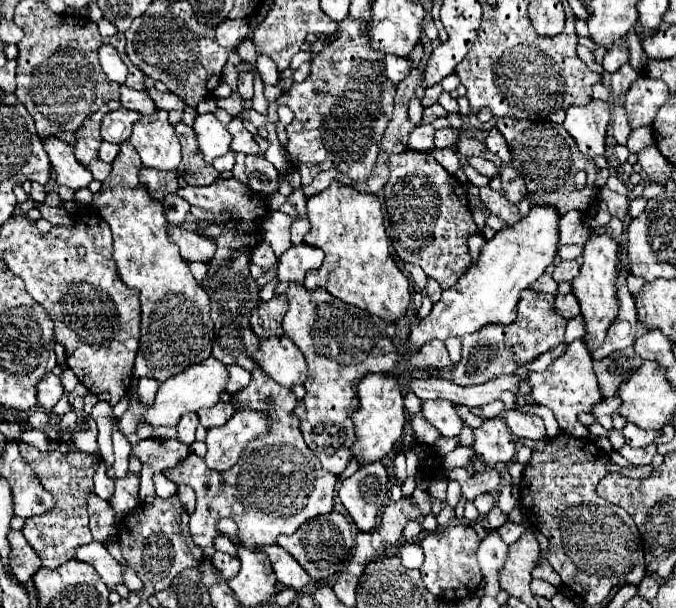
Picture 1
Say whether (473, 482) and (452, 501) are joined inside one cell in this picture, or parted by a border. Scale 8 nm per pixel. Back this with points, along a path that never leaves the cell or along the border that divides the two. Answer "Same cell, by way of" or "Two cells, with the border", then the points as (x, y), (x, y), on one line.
Two cells, with the border (448, 480), (455, 480), (457, 481), (457, 483), (459, 483), (459, 485), (461, 485), (462, 498)

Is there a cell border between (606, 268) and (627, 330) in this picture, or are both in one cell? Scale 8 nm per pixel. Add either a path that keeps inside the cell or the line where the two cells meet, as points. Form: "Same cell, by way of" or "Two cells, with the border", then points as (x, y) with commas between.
Two cells, with the border (590, 352), (601, 348), (609, 327), (618, 315), (616, 292), (618, 256)

